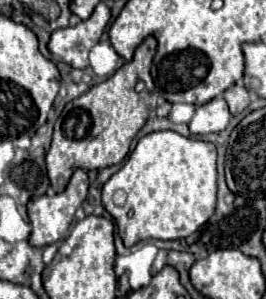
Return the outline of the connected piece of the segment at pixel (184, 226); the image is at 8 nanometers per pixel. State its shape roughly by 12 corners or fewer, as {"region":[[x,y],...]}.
{"region":[[144,135],[102,187],[126,247],[216,207],[216,147]]}

